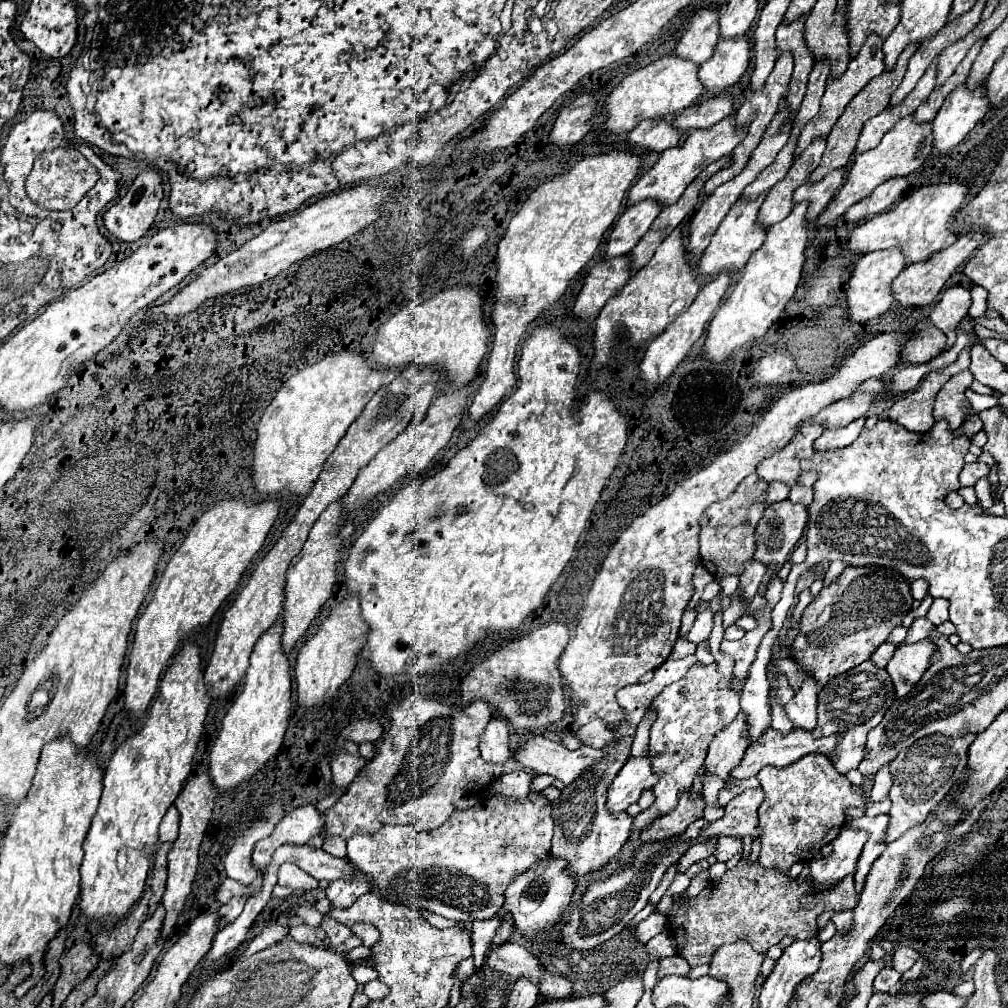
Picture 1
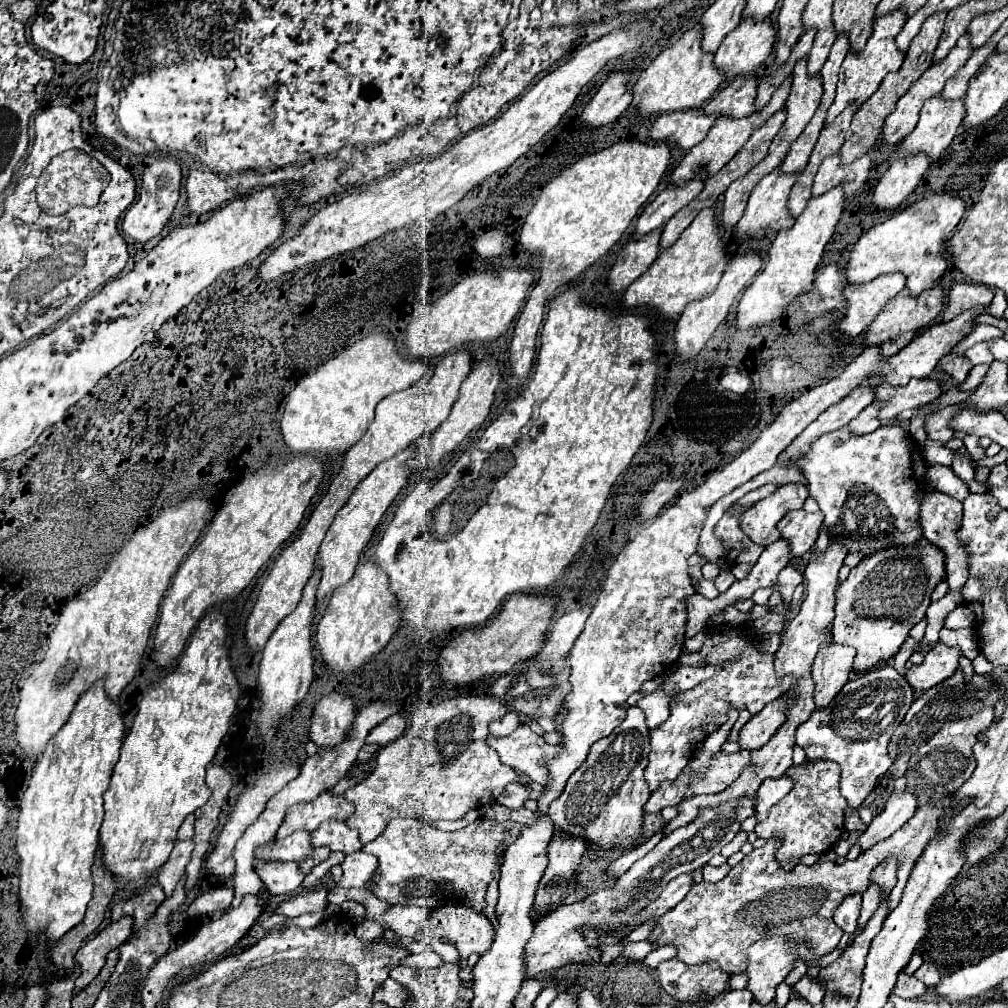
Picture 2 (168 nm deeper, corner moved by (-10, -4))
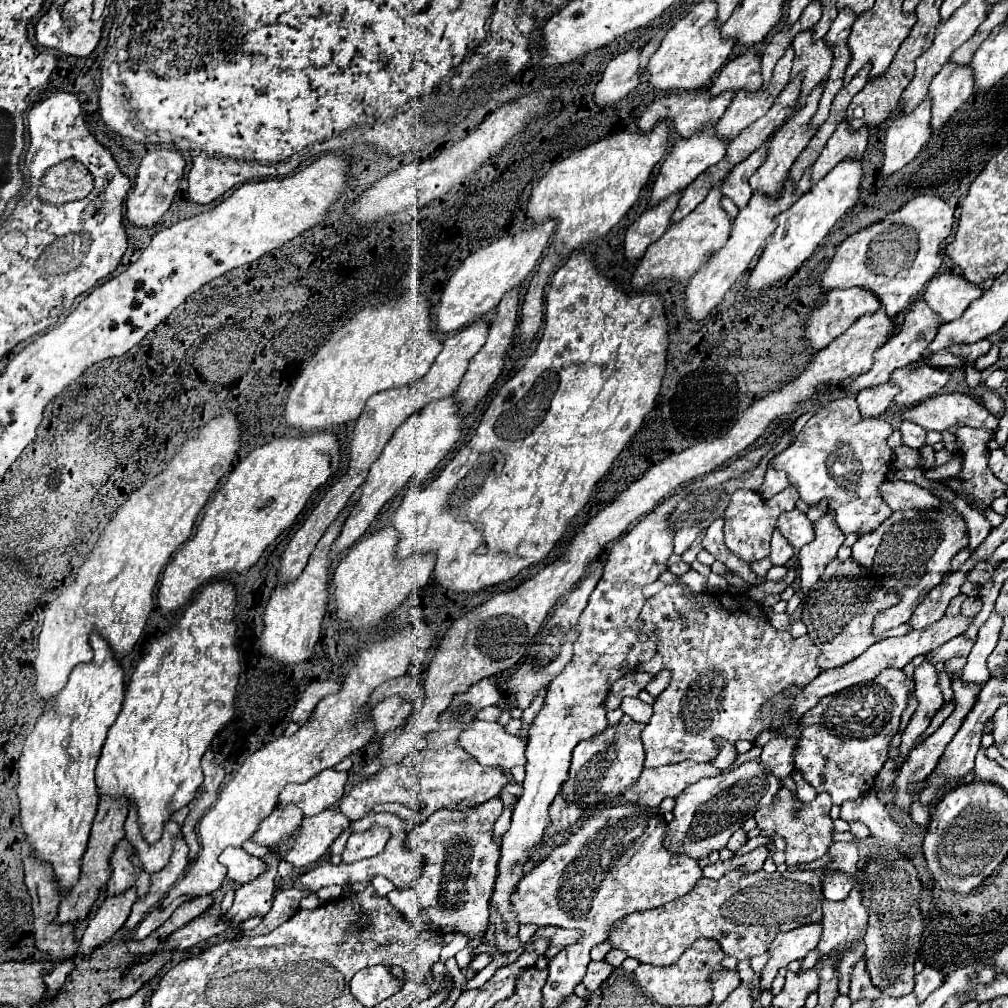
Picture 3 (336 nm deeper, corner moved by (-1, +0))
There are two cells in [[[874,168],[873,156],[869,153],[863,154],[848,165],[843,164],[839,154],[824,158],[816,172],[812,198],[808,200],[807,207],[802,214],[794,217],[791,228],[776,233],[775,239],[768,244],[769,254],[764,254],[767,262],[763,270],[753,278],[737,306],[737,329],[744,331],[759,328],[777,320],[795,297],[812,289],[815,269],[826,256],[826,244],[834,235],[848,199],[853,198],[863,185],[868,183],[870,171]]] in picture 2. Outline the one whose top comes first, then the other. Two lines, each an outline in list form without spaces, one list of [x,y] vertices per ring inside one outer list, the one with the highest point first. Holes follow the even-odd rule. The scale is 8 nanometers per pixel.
[[[869,153],[848,165],[843,164],[839,154],[824,158],[816,172],[812,196],[821,196],[836,186],[843,186],[847,199],[853,198],[868,183],[870,171],[874,168],[873,156]]]
[[[836,186],[821,196],[812,196],[803,213],[794,217],[793,226],[776,233],[775,239],[767,246],[769,254],[764,254],[767,262],[763,270],[753,278],[737,306],[737,329],[759,328],[777,320],[795,297],[812,289],[815,269],[826,256],[826,244],[834,235],[847,201],[843,186]]]

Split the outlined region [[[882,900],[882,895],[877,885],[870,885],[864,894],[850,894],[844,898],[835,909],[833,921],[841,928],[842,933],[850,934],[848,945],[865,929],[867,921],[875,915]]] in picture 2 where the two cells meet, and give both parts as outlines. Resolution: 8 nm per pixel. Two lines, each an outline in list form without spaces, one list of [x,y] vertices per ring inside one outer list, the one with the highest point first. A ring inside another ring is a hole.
[[[877,885],[868,886],[867,891],[862,895],[862,905],[860,908],[857,929],[855,929],[855,932],[849,936],[849,942],[847,942],[848,945],[852,944],[854,938],[859,936],[860,931],[865,929],[867,921],[875,915],[875,911],[879,908],[880,900],[882,900],[882,895],[879,891],[879,887]]]
[[[850,894],[844,898],[835,909],[833,921],[841,928],[842,933],[853,934],[857,929],[857,923],[862,905],[862,894]]]

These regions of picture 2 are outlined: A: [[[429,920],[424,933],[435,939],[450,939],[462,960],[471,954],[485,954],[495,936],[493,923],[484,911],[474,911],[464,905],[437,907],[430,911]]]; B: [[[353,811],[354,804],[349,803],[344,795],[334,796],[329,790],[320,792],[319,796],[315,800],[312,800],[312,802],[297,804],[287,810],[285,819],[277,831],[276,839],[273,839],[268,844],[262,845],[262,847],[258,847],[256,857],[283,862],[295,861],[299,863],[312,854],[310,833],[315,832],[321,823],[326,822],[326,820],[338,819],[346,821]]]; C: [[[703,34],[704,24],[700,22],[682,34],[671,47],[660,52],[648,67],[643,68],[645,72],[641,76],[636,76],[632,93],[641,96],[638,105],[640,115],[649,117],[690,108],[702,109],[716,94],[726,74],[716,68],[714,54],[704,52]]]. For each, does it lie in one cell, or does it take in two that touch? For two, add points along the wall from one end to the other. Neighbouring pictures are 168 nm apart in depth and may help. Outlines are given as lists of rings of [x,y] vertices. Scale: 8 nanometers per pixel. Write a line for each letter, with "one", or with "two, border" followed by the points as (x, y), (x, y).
A: one
B: two, border (309, 833), (302, 828), (298, 828), (286, 836), (276, 839)
C: one

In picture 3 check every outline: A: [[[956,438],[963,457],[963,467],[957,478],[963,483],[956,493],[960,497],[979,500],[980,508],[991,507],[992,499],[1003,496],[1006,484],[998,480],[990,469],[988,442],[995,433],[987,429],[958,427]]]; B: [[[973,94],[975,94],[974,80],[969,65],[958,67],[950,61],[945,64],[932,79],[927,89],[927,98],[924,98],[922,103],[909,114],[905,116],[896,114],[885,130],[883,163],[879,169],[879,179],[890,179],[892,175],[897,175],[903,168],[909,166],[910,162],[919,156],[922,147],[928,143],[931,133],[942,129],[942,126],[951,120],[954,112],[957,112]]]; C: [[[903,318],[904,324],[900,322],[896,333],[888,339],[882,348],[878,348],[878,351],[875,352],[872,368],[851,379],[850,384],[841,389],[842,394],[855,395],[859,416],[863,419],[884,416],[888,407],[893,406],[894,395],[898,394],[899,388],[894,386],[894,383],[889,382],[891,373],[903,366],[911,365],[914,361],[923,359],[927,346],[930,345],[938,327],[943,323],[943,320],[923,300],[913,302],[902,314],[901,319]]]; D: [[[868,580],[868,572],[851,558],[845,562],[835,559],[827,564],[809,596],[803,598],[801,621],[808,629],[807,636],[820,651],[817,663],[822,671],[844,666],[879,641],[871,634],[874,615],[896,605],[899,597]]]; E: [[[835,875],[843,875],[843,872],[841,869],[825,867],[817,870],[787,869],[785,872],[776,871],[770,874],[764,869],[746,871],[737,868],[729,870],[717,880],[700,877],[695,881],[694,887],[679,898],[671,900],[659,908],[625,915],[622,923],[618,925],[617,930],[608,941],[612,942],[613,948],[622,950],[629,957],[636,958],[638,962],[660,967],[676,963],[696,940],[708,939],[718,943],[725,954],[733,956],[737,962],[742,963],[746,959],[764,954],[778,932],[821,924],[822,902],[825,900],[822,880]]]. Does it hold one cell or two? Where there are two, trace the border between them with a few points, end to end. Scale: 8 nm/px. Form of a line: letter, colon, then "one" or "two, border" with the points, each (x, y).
A: one
B: two, border (926, 98), (930, 102), (929, 127), (932, 131)
C: two, border (888, 382), (881, 383), (876, 387), (861, 389), (855, 395)
D: one
E: one

